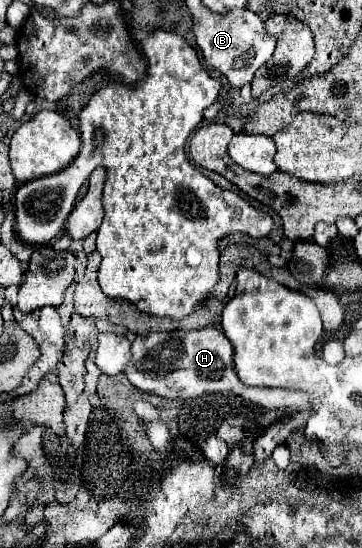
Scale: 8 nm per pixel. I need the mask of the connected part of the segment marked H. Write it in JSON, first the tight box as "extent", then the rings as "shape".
{"extent":[125,327,309,409],"shape":[[[205,327],[201,331],[167,331],[137,335],[131,347],[131,361],[125,369],[125,375],[133,387],[147,393],[157,393],[167,399],[191,399],[203,393],[229,391],[241,395],[251,403],[259,403],[265,409],[309,409],[305,393],[267,387],[245,387],[235,375],[233,347],[223,335],[223,331],[219,331],[217,327]]]}

